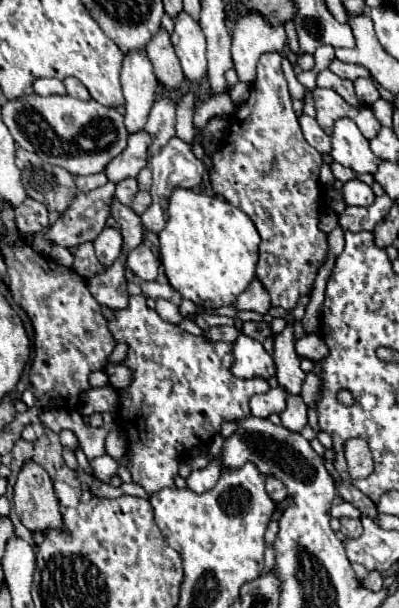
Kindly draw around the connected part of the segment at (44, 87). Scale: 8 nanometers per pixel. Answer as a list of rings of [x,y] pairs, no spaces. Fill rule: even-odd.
[[[37,79],[33,85],[37,95],[65,95],[65,85],[61,79]]]

